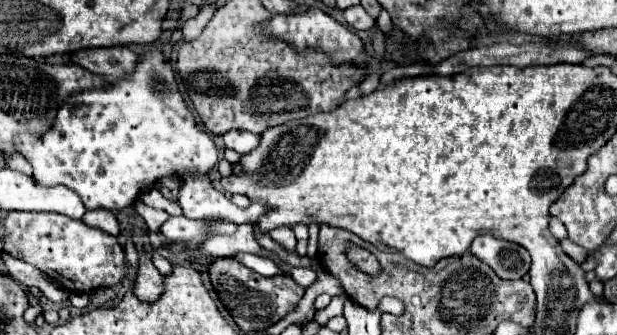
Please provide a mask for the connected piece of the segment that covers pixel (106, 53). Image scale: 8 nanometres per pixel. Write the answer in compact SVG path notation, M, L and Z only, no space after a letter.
M98 47L98 49L82 49L70 55L70 61L88 69L90 73L102 75L110 81L120 79L130 73L136 65L136 53L128 47Z

